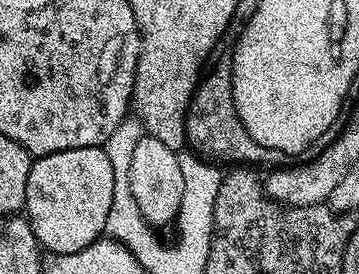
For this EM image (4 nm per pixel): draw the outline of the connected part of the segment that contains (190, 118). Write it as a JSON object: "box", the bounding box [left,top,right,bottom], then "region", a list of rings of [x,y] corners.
{"box":[185,80,286,168],"region":[[[202,80],[197,84],[197,90],[193,98],[189,101],[189,106],[185,109],[185,136],[188,147],[202,159],[211,162],[229,162],[231,166],[253,166],[255,162],[271,164],[277,168],[286,165],[286,157],[278,153],[277,150],[263,148],[255,143],[243,128],[242,121],[239,120],[235,112],[235,104],[228,93],[225,94],[219,87],[213,86],[209,90],[208,81]]]}

